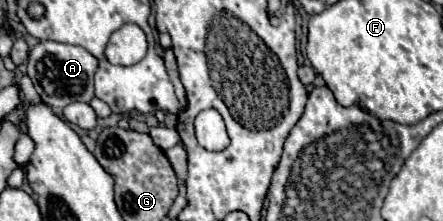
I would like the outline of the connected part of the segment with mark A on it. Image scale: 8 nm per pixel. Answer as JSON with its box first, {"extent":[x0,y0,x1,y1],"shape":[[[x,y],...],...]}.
{"extent":[28,42,98,112],"shape":[[[38,42],[28,56],[28,76],[46,104],[56,112],[72,102],[90,102],[94,98],[94,72],[98,60],[80,46],[60,42]]]}

